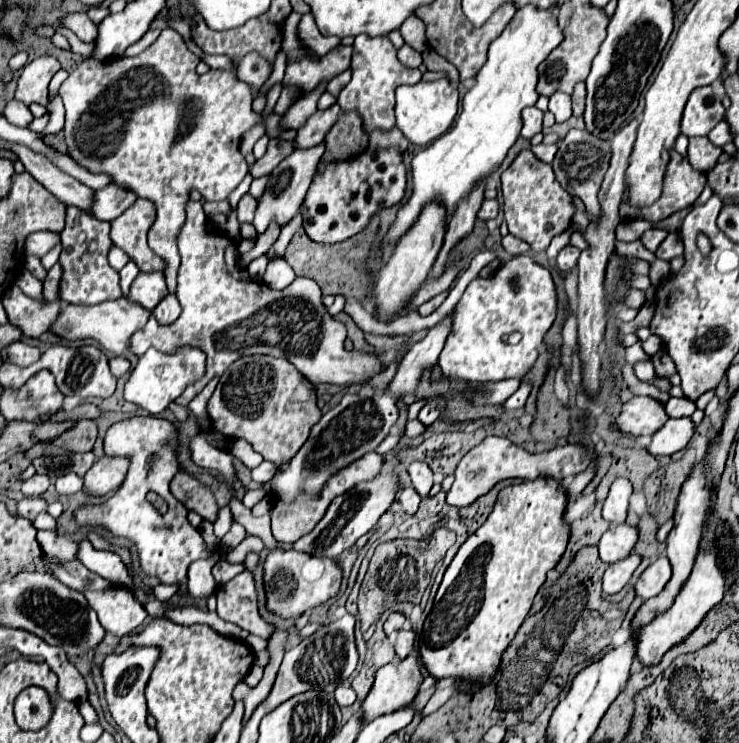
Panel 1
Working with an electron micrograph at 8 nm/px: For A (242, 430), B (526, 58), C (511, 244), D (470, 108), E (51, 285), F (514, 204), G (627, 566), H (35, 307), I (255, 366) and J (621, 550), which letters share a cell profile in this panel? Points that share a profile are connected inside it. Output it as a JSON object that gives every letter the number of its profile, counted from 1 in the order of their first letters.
{"A":1,"B":2,"C":3,"D":2,"E":4,"F":5,"G":6,"H":7,"I":1,"J":8}

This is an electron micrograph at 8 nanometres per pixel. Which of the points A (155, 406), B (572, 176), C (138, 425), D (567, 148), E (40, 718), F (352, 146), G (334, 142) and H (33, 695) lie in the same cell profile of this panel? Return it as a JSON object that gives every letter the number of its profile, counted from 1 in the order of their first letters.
{"A":1,"B":2,"C":3,"D":2,"E":4,"F":5,"G":5,"H":4}

